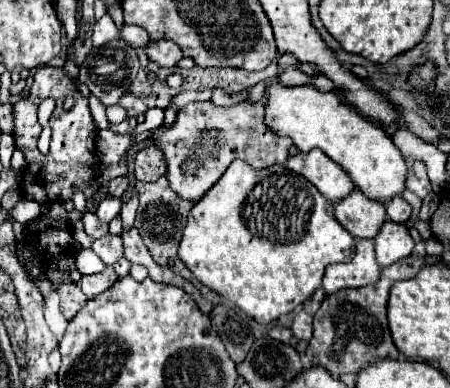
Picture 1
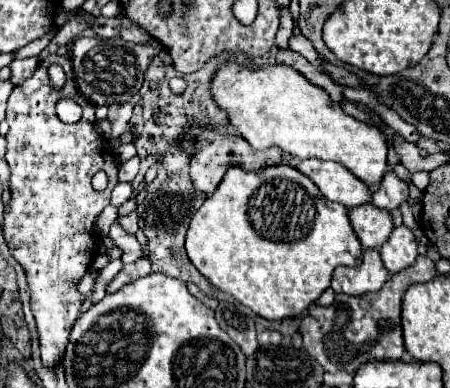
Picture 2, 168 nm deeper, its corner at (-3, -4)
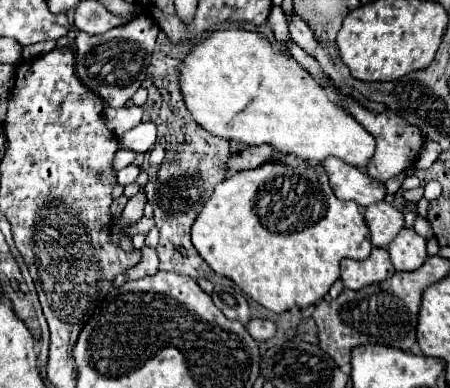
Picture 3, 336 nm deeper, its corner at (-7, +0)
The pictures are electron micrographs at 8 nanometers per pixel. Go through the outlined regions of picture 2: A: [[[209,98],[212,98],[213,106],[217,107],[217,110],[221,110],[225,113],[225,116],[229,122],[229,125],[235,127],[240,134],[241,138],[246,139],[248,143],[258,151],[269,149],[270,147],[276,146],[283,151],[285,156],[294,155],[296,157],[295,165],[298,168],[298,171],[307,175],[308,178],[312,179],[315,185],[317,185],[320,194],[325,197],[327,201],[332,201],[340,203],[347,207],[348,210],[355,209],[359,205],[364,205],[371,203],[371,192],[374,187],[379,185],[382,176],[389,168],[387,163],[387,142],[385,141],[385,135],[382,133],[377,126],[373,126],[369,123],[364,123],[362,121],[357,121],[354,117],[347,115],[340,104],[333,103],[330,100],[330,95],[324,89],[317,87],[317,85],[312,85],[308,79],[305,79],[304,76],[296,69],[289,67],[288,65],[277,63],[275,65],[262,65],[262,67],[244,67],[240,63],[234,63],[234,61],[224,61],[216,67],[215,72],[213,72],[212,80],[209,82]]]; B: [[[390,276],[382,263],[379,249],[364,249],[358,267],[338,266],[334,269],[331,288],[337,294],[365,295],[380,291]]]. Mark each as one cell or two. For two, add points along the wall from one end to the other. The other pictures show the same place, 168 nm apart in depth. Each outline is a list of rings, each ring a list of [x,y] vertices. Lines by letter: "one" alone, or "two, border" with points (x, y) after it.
A: two, border (296, 161), (310, 157), (321, 160), (334, 160), (343, 164), (371, 189)
B: one

